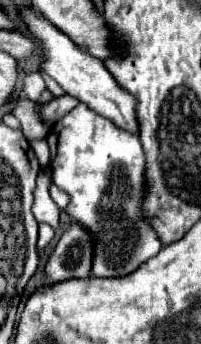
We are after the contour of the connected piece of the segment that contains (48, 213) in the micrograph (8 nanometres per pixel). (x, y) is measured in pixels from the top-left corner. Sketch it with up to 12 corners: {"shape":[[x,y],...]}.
{"shape":[[41,167],[35,187],[33,215],[53,229],[59,207],[49,197],[51,169]]}

